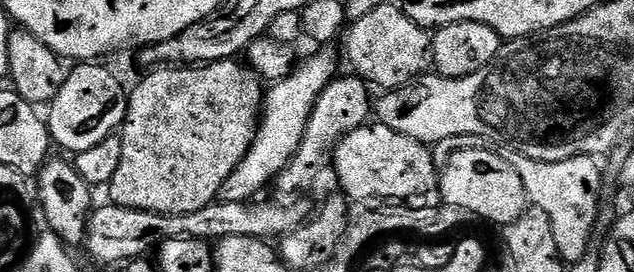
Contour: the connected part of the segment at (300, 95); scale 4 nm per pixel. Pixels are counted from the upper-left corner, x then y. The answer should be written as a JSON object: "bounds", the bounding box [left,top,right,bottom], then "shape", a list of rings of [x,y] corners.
{"bounds":[216,49,337,202],"shape":[[[331,49],[318,50],[317,54],[296,64],[293,72],[285,79],[274,82],[264,94],[263,108],[260,110],[259,126],[251,141],[250,149],[228,179],[221,185],[216,200],[221,202],[248,201],[254,198],[265,184],[278,178],[287,168],[303,141],[307,130],[309,115],[315,106],[321,91],[335,80],[337,57]]]}

